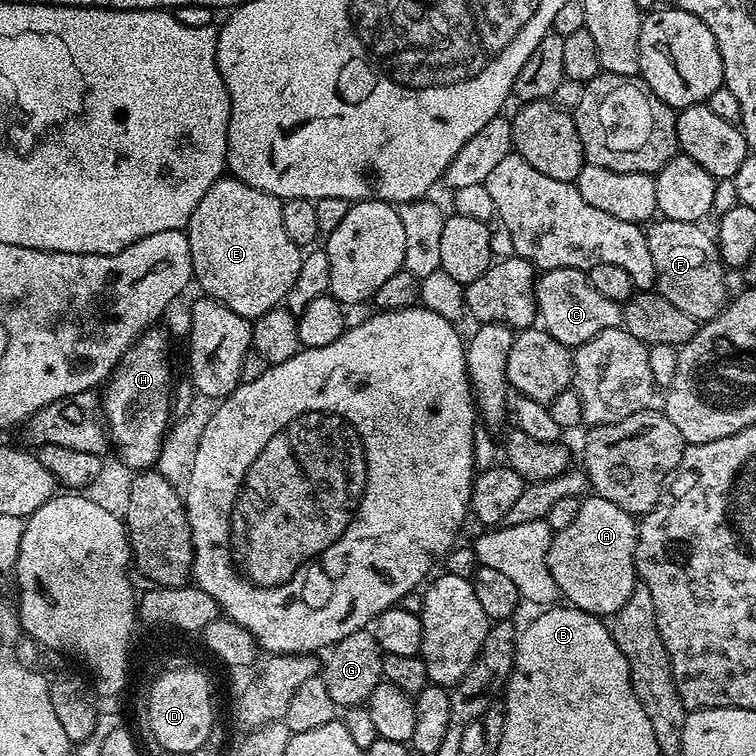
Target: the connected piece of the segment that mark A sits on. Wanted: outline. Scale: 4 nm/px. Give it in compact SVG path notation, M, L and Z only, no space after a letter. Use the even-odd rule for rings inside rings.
M592 494L581 499L578 518L574 518L566 530L553 535L552 545L547 550L547 564L561 597L571 607L580 608L592 616L611 618L623 606L626 598L630 598L638 583L636 550L638 552L638 524L633 513L614 506L614 502L606 502L606 498Z

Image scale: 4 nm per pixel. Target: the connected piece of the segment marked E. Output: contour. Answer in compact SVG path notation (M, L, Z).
M225 174L214 182L214 186L210 186L210 190L206 190L206 194L202 194L202 202L194 206L186 231L192 275L195 283L200 283L199 291L203 295L222 302L234 310L234 314L249 318L266 314L266 310L287 301L290 286L294 286L294 278L298 278L302 248L290 242L286 226L282 226L282 201L279 196L266 194L231 174Z

